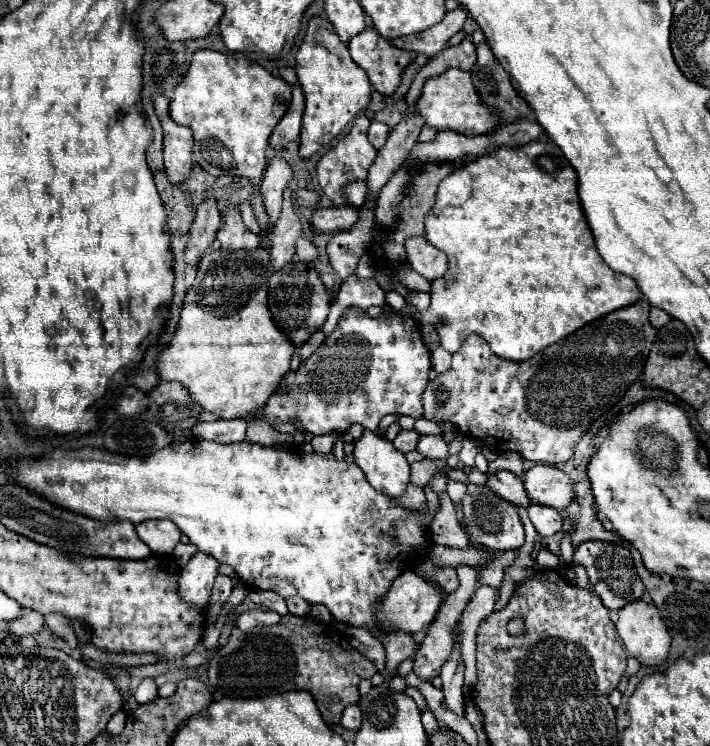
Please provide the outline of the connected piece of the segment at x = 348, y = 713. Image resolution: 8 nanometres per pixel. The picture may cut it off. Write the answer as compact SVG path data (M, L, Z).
M347 706L345 710L343 710L343 716L341 716L341 726L345 728L345 730L357 730L359 726L361 726L361 710L359 710L359 706Z

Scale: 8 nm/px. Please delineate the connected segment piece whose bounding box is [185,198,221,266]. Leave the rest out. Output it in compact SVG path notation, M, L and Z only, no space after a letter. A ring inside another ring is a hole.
M209 198L197 208L197 216L189 232L189 242L185 250L185 262L189 266L197 266L201 256L211 248L219 224L221 224L221 214L217 210L217 202Z

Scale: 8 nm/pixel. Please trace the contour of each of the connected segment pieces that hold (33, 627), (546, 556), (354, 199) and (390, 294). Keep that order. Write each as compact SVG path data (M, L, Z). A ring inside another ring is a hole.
M23 610L23 614L15 620L9 622L9 632L17 636L27 636L27 634L37 634L45 626L43 616L33 610Z
M539 548L539 552L537 552L537 558L535 558L535 562L539 564L539 568L541 570L549 570L549 568L557 568L559 566L559 556L555 556L553 552L549 552L547 548Z
M353 182L351 186L345 188L345 194L349 198L349 204L355 204L357 208L361 208L365 198L365 182Z
M386 291L386 301L397 312L403 312L407 307L406 299L396 291Z

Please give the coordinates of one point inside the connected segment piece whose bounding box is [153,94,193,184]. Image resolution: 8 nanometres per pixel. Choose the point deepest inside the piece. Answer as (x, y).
(177, 141)

